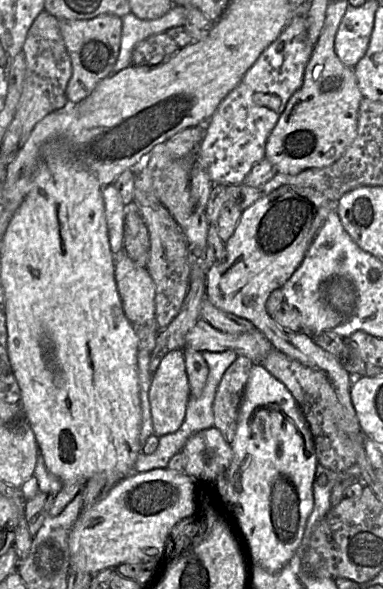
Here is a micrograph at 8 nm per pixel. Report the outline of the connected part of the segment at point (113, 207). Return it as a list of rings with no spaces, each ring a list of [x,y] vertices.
[[[114,184],[102,188],[110,248],[113,255],[124,247],[125,205]]]

